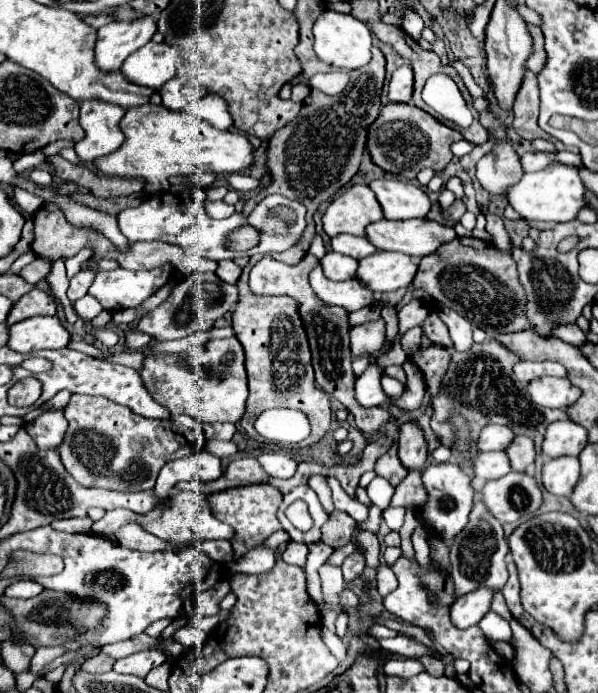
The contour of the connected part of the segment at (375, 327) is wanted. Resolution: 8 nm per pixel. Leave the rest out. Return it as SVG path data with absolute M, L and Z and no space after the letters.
M363 322L359 326L351 328L351 352L353 356L359 354L375 354L381 350L385 342L385 322Z

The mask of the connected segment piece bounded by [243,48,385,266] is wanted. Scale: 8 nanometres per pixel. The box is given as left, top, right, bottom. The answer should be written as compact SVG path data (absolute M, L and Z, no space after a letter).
M373 48L371 54L373 56L367 66L349 72L351 76L349 86L339 96L327 96L321 90L311 90L311 94L303 102L299 116L273 134L269 142L269 158L267 158L273 184L269 188L259 190L255 198L245 202L243 214L251 214L253 206L257 206L257 202L267 194L281 194L285 198L293 198L305 204L307 230L301 242L297 242L297 246L291 246L287 252L277 256L277 260L289 266L297 264L309 250L311 238L315 234L315 230L311 228L313 226L311 218L317 206L329 200L331 196L335 196L335 192L341 190L359 170L361 158L365 154L367 128L379 116L381 110L379 94L385 78L385 58L381 50Z

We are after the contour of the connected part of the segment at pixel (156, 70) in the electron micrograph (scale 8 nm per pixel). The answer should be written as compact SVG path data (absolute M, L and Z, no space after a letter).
M149 42L131 56L127 56L121 66L121 72L133 84L159 90L167 80L177 74L179 62L181 50L177 46L169 46L165 42Z

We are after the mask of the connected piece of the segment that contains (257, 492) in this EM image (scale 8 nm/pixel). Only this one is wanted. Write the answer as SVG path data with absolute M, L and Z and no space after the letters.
M257 484L257 486L239 486L233 490L223 490L215 492L209 496L211 502L211 512L217 520L227 522L235 528L235 538L231 540L233 550L235 550L235 560L243 558L249 550L259 546L265 538L269 538L273 532L283 530L281 522L277 520L277 508L283 502L283 494L275 490L269 484Z

